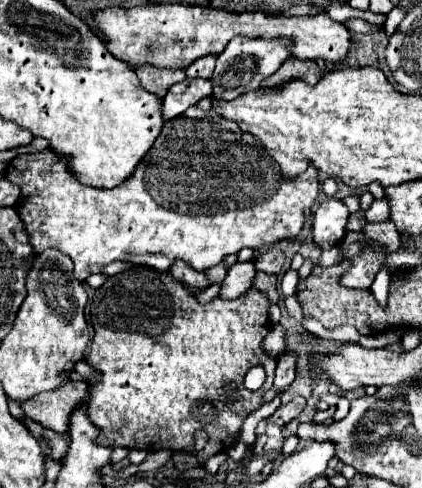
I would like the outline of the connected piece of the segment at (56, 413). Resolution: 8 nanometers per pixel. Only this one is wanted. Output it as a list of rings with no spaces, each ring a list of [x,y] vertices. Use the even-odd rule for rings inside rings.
[[[65,379],[61,387],[41,393],[29,401],[21,403],[25,417],[33,419],[35,423],[53,429],[55,433],[65,433],[69,423],[69,411],[73,411],[73,403],[81,403],[87,397],[87,383]]]

